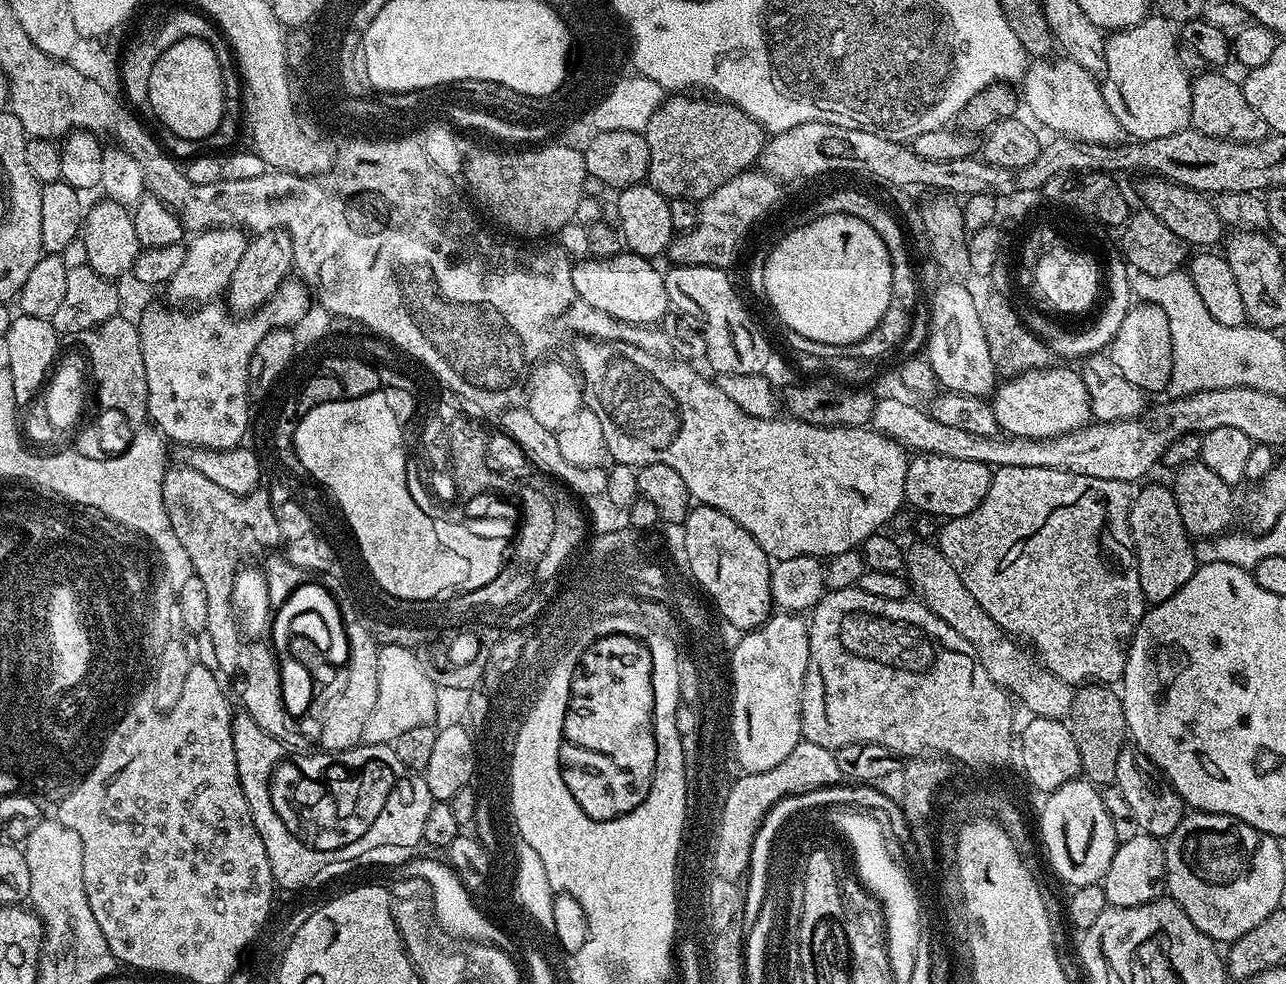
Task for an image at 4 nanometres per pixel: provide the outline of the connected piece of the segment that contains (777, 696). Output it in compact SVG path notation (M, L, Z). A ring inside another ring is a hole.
M773 614L761 628L754 628L739 637L730 657L733 708L800 708L809 654L808 624L800 620L803 619L796 614Z

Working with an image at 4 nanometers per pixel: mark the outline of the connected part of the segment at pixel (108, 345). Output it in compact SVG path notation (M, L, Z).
M116 315L97 328L87 332L87 344L91 349L86 363L91 369L91 383L104 404L112 405L113 410L124 409L136 425L148 420L148 391L146 390L146 362L142 362L142 342L140 329L135 323L123 320L123 315Z

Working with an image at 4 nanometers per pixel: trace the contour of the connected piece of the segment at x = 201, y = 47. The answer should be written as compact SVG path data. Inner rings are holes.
M188 37L185 40L174 43L170 50L154 62L154 70L150 70L150 106L151 115L157 116L165 125L167 131L188 140L204 142L215 135L219 130L220 120L226 113L226 97L224 95L223 74L220 69L218 56L204 40L197 37Z

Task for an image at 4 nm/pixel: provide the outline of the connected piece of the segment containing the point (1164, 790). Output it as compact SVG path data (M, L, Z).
M1125 746L1118 754L1114 784L1120 789L1122 798L1126 798L1130 814L1134 814L1134 822L1138 822L1140 831L1145 836L1168 837L1186 815L1184 799L1174 791L1153 760L1135 746Z

